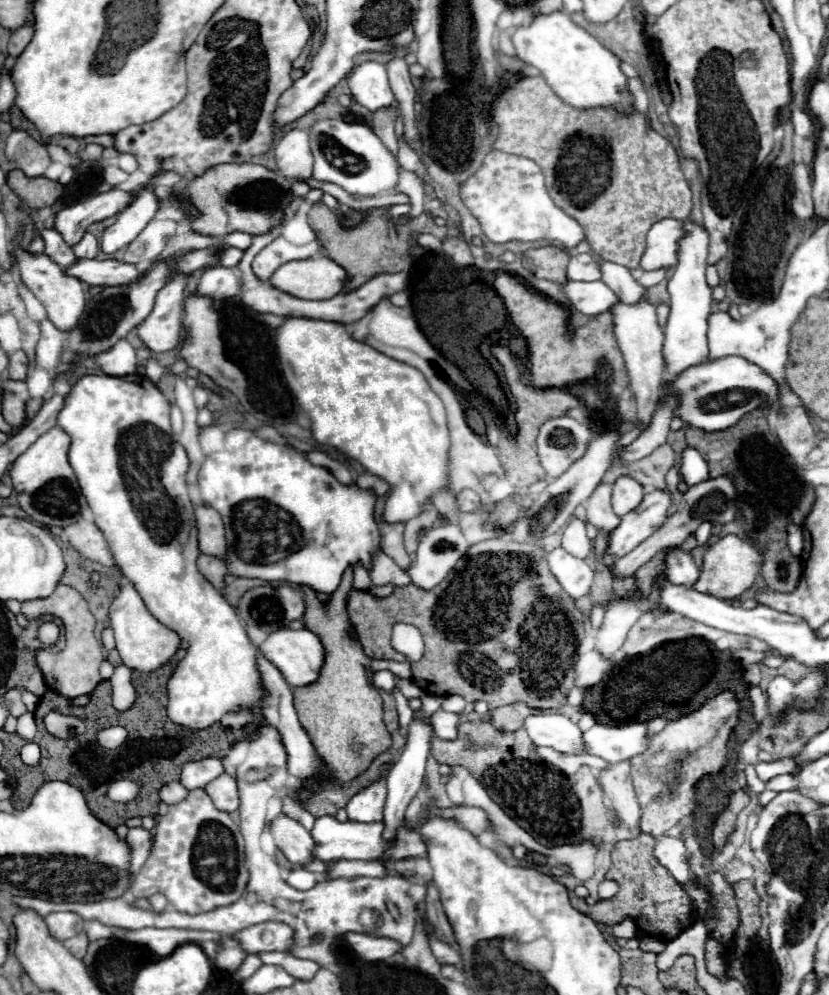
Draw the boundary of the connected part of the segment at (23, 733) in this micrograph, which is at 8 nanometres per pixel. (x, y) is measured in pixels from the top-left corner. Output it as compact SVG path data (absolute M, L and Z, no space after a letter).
M24 713L18 717L18 731L16 731L20 737L32 741L32 737L36 735L36 721L34 721L34 713Z

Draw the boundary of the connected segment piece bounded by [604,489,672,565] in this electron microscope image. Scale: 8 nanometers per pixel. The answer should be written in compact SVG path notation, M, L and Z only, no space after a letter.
M652 491L644 497L644 501L622 517L620 525L612 531L610 547L604 555L604 563L612 565L616 559L630 553L636 545L648 539L660 525L666 521L668 507L672 505L672 495L668 491Z

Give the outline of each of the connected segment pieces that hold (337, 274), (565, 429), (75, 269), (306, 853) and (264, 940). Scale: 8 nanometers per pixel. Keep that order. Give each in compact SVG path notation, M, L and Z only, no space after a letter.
M328 257L288 261L274 271L270 283L300 299L322 301L336 297L346 285L346 273Z
M568 415L546 421L538 435L538 457L548 477L560 477L568 471L572 461L584 457L590 439L590 427Z
M80 259L72 267L68 267L66 273L78 277L88 285L112 287L112 285L132 285L132 281L138 281L140 277L144 277L146 271L116 259L104 259L104 261Z
M278 815L272 821L272 835L276 839L276 845L292 865L304 867L314 861L312 849L316 847L316 843L298 821L290 819L288 815Z
M266 921L260 925L252 925L248 929L242 929L240 933L234 935L234 941L238 941L244 953L248 955L250 953L260 955L266 951L288 953L296 943L294 929L278 921Z

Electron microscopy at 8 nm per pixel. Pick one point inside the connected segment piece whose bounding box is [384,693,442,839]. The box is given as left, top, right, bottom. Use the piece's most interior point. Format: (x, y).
(405, 778)

